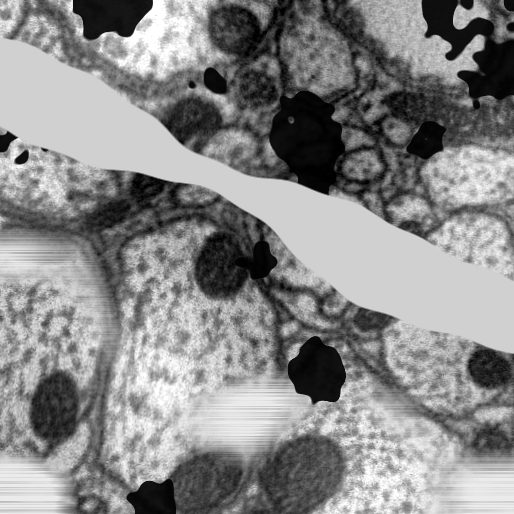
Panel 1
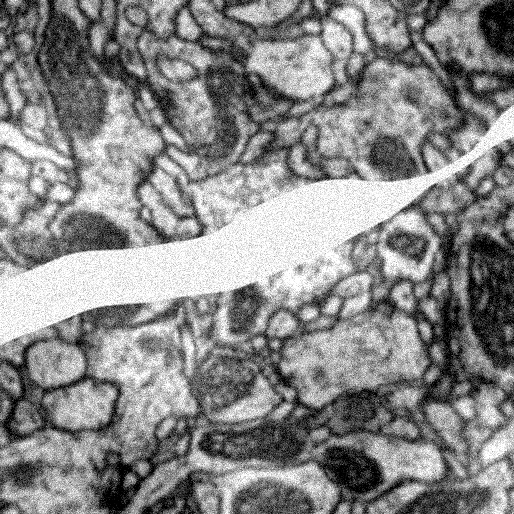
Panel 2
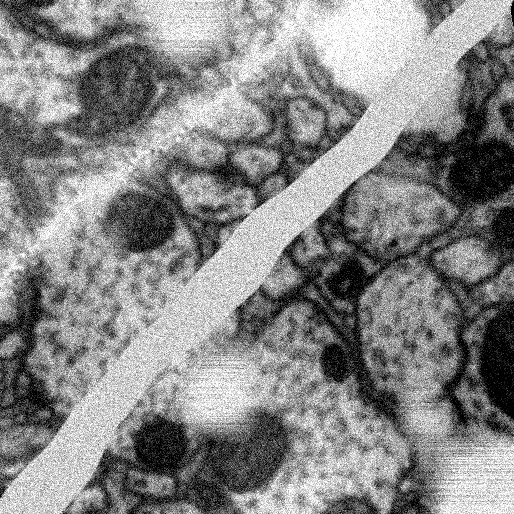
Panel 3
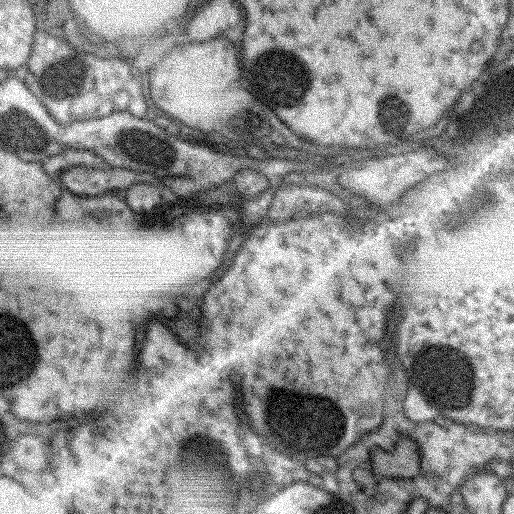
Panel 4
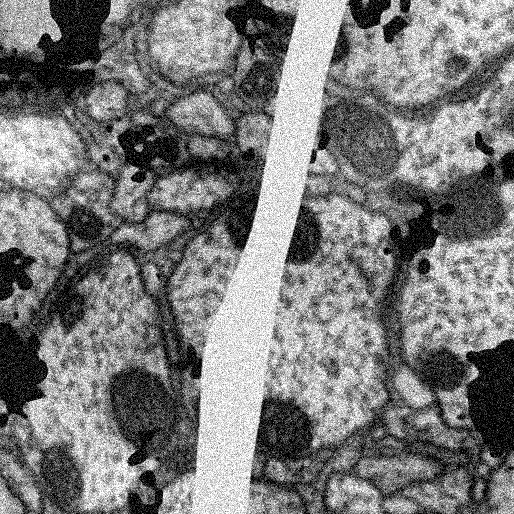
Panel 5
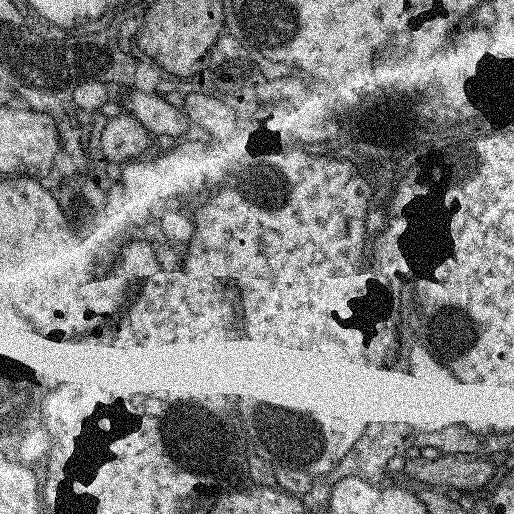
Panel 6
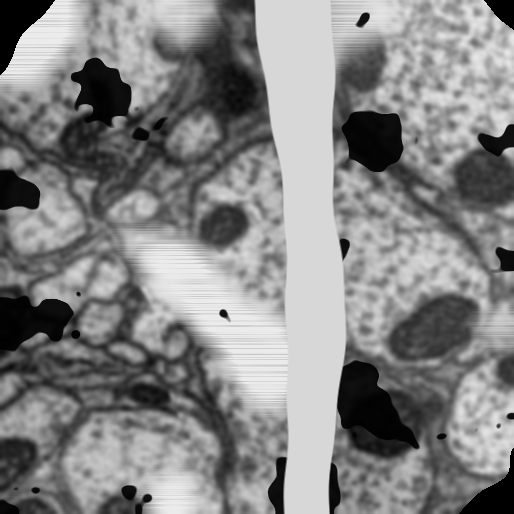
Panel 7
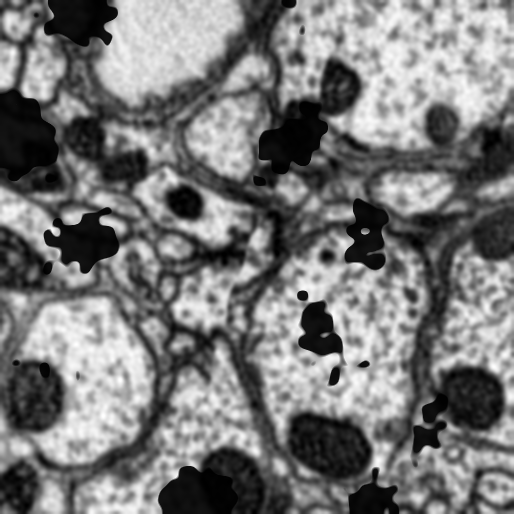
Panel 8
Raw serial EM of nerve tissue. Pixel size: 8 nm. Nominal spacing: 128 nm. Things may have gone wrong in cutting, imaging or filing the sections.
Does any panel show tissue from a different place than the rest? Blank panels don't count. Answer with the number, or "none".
2

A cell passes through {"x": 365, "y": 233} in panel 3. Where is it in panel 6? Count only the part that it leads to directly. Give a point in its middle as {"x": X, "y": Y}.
{"x": 1, "y": 139}

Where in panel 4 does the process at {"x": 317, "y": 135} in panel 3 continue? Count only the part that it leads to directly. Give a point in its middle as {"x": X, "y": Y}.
{"x": 54, "y": 167}

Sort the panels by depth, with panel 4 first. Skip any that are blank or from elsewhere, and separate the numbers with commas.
4, 8, 7, 6, 1, 5, 3

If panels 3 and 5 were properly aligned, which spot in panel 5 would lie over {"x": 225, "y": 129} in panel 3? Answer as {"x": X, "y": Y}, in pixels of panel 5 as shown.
{"x": 195, "y": 123}

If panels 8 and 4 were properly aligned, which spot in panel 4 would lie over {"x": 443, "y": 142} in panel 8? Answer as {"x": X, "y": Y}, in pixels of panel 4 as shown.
{"x": 396, "y": 129}

